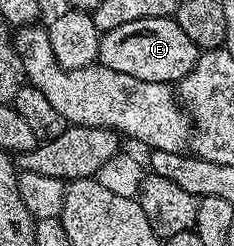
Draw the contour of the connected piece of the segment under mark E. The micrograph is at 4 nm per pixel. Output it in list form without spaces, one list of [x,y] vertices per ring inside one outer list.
[[[174,16],[150,17],[124,23],[102,34],[99,38],[98,64],[121,71],[121,75],[133,75],[133,79],[178,83],[182,77],[189,75],[189,71],[193,71],[200,52],[193,39],[181,31]]]

